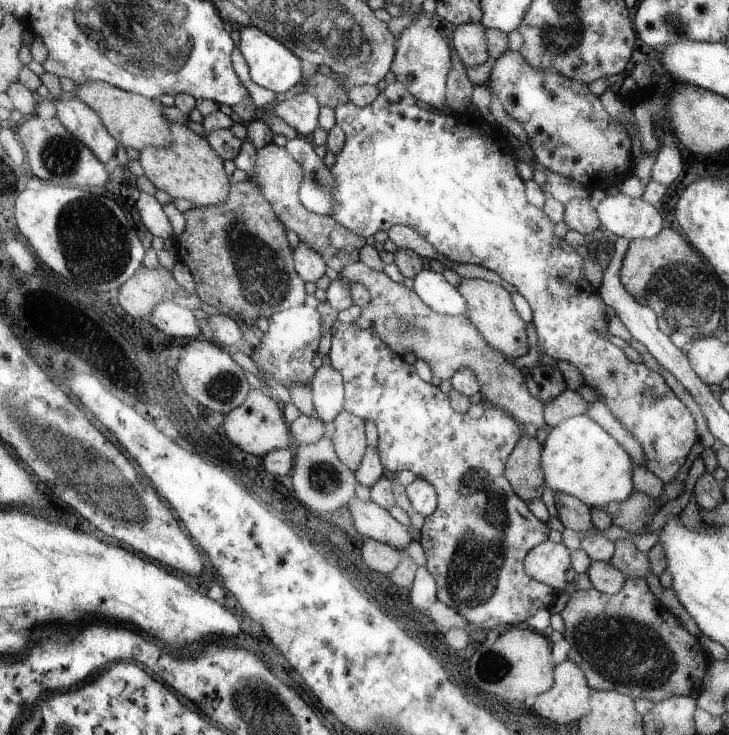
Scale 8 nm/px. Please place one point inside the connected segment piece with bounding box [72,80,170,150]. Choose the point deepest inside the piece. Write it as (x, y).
(133, 121)

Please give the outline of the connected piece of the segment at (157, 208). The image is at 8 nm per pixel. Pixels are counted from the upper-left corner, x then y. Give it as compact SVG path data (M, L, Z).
M141 192L138 200L136 200L136 207L144 226L153 236L162 239L172 236L170 220L164 214L162 204L156 200L155 196Z

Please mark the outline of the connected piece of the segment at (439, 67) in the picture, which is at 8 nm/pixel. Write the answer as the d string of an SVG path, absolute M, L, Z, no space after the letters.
M413 22L402 30L397 44L397 58L394 58L392 70L396 79L404 84L424 107L436 108L445 105L447 76L452 69L452 52L440 32L430 26L420 28Z

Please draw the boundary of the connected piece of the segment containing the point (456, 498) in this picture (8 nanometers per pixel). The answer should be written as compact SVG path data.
M336 321L332 325L332 349L330 350L331 366L340 372L343 378L345 388L345 398L343 410L362 418L362 420L373 421L378 428L378 456L382 465L386 470L400 472L409 470L418 478L424 478L426 482L432 484L437 492L437 510L431 516L424 518L424 526L422 526L422 534L420 544L424 548L426 554L425 568L434 576L437 586L437 596L444 604L456 608L469 623L469 628L481 627L485 630L490 630L499 624L513 624L513 622L525 621L529 616L532 616L536 610L541 608L548 609L551 604L554 604L556 591L545 583L536 582L536 579L530 578L525 571L526 554L530 553L538 544L549 540L551 529L540 522L532 512L528 509L527 504L513 491L512 484L508 484L508 479L504 478L504 464L509 460L513 451L517 448L518 442L524 435L520 430L520 426L516 424L516 419L510 414L506 414L504 410L496 408L490 404L486 405L483 416L478 420L470 418L467 413L456 412L450 404L449 394L444 394L438 386L434 386L430 382L424 382L416 373L416 368L412 364L408 364L403 356L394 354L385 342L374 330L370 328L362 328L358 324L347 324Z

